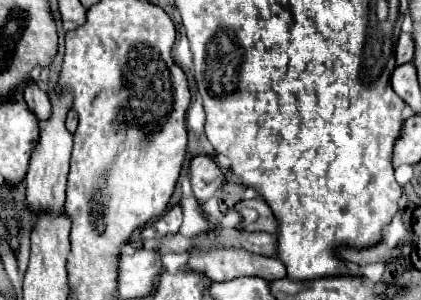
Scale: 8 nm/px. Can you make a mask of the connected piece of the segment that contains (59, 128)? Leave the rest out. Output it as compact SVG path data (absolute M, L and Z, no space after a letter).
M55 84L49 94L51 100L51 116L41 122L39 126L39 140L35 142L35 150L31 152L29 170L25 176L27 182L27 202L33 208L33 214L39 214L41 210L51 208L53 212L59 212L65 204L65 186L67 186L67 170L69 170L69 156L73 146L73 136L65 128L65 116L71 108L71 90Z

